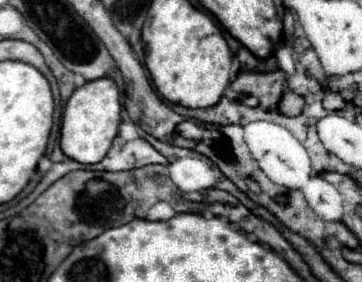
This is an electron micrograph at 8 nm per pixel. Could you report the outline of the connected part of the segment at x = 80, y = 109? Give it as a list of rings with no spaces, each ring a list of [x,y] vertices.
[[[103,77],[99,81],[87,81],[83,87],[75,89],[67,101],[61,125],[61,149],[67,157],[83,165],[99,163],[107,155],[117,135],[119,123],[121,123],[121,99],[115,81],[109,77]]]

